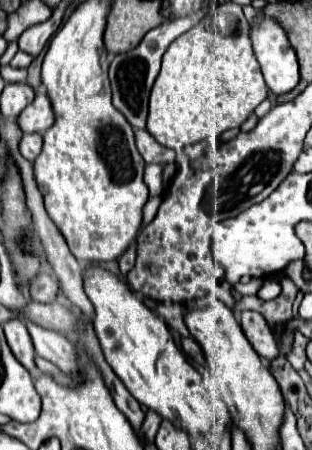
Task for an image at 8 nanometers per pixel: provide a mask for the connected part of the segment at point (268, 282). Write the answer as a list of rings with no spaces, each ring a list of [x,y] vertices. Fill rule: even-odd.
[[[266,277],[266,279],[262,281],[262,287],[260,287],[258,293],[256,293],[256,297],[262,299],[262,301],[272,301],[272,299],[276,299],[278,295],[280,295],[280,281],[274,279],[274,277]]]

